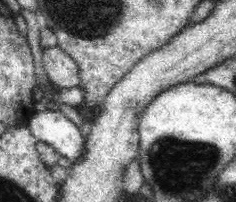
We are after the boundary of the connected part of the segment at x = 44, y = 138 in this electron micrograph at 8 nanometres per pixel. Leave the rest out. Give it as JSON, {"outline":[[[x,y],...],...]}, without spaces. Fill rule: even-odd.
{"outline":[[[45,110],[35,112],[28,118],[30,134],[37,142],[45,142],[54,152],[70,162],[78,162],[82,156],[84,133],[61,112]]]}

